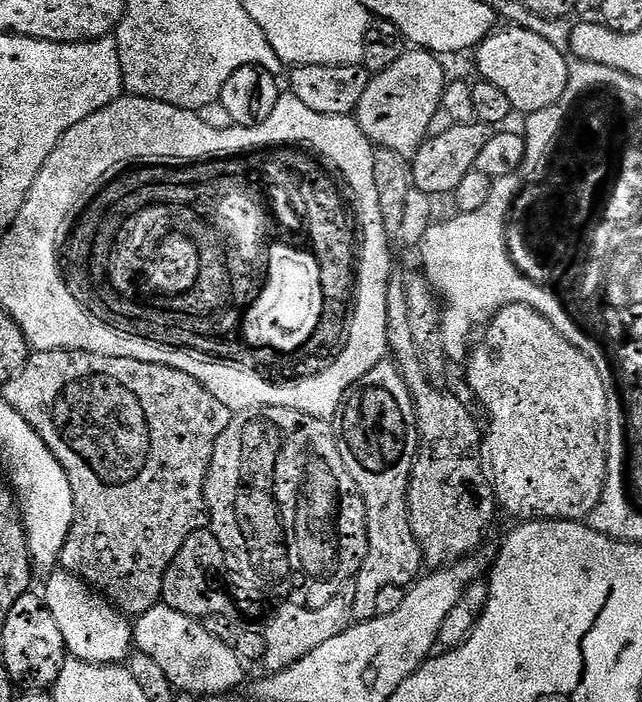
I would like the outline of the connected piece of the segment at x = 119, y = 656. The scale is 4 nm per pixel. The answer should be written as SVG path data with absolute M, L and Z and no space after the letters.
M63 570L48 580L42 589L50 614L54 614L54 622L58 622L58 630L62 630L64 647L69 657L85 660L91 664L118 664L127 661L134 648L132 624L111 600L99 595L91 584L84 583L74 574Z

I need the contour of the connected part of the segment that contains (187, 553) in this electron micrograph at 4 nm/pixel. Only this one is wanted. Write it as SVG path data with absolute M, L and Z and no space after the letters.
M201 530L190 534L186 542L182 542L182 550L170 562L162 582L162 602L178 614L186 614L193 618L203 618L210 614L226 614L233 611L232 596L228 593L228 584L224 581L224 551L218 546L218 538L214 538L211 530Z

